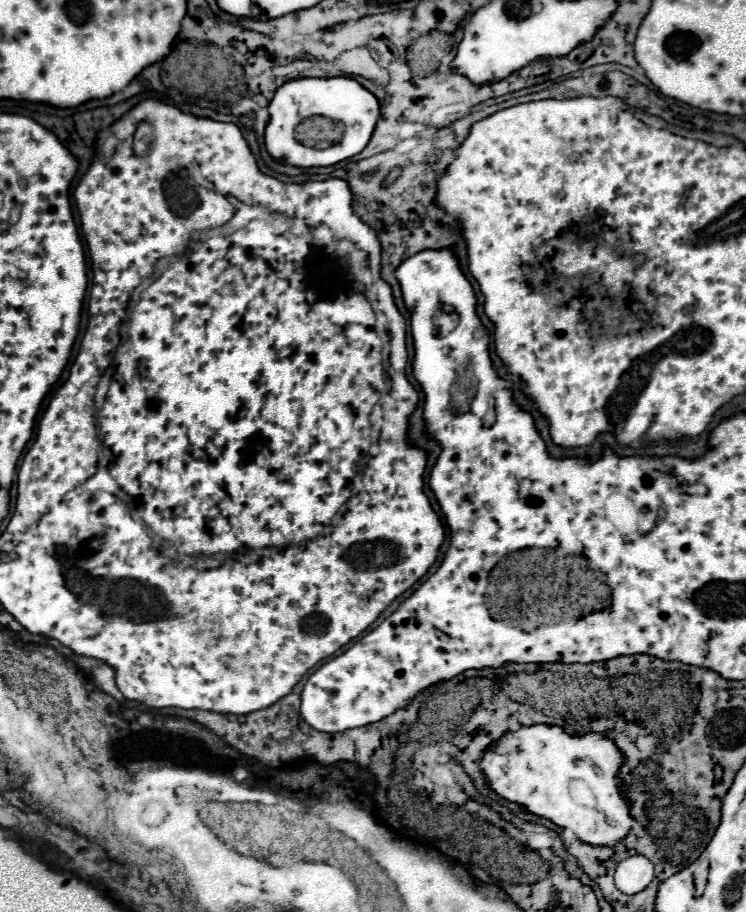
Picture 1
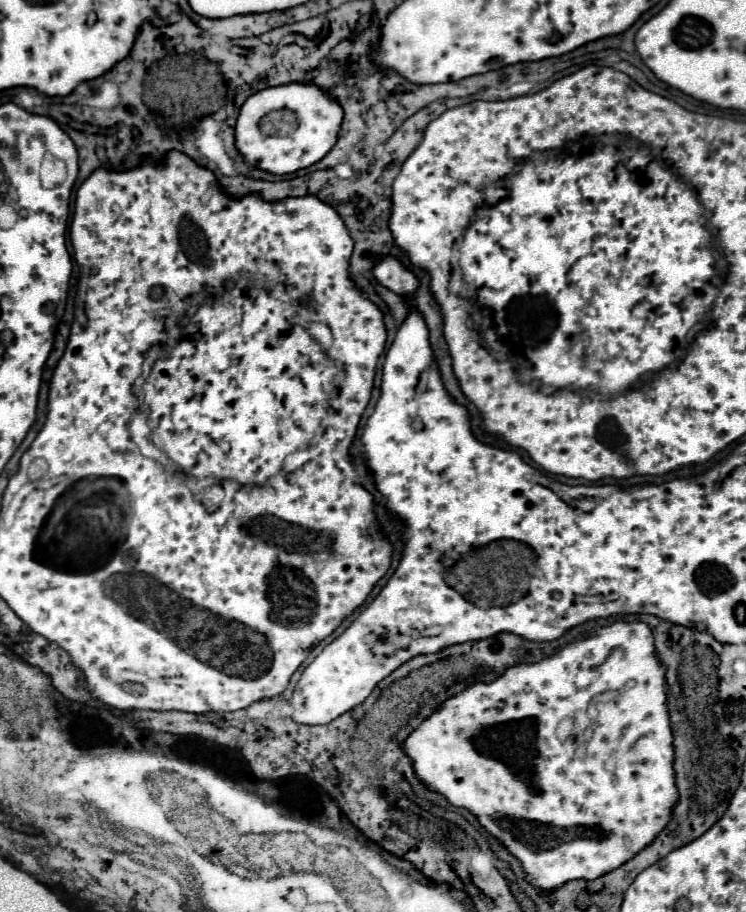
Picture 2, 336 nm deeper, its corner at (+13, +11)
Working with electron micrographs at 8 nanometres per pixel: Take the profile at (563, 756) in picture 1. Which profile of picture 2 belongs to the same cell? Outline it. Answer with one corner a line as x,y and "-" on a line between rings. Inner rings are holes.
633,619
633,621
615,621
605,627
595,627
583,637
577,637
565,645
561,645
551,657
541,659
539,663
521,663
507,667
495,681
485,683
485,681
475,681
455,697
447,699
435,713
431,713
427,719
423,719
401,743
403,753
411,759
413,769
417,779
431,791
441,793
451,805
455,807
465,807
471,811
477,821
495,837
499,843
519,859
521,869
527,873
527,881
541,889
543,893
551,893
553,889
563,887
567,881
573,879
583,879
583,881
593,881
605,873
615,871
629,859
633,859
641,849
651,845
651,841
667,827
671,821
671,809
675,807
675,801
679,801
679,791
675,789
675,747
671,745
673,733
671,733
671,719
667,713
667,683
665,683
665,673
667,665
659,661
659,655
655,653
655,637
649,629
647,623
-
619,689
621,693
615,697
615,703
603,703
599,717
593,725
593,737
589,743
579,743
573,737
561,741
557,737
557,725
565,717
575,717
579,711
585,711
589,701
605,691

